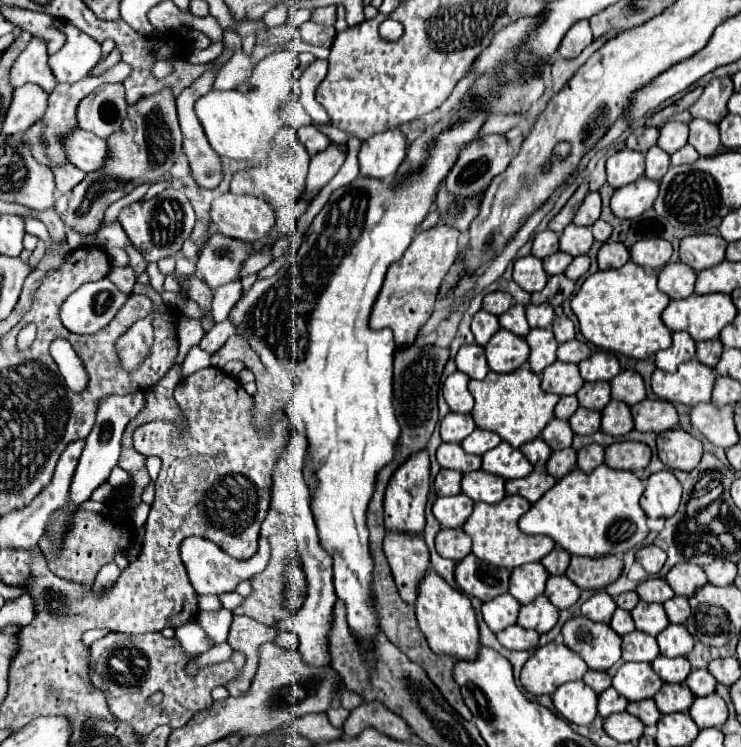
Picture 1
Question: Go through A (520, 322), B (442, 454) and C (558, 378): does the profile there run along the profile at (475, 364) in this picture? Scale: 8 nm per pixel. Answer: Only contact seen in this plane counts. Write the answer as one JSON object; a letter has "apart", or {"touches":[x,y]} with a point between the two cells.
{"A":"apart","B":"apart","C":"apart"}

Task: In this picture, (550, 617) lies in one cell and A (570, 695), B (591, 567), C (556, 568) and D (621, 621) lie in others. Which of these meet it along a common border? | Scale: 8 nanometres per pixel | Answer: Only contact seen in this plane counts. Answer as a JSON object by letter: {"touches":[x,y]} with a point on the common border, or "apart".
{"A":"apart","B":"apart","C":"apart","D":"apart"}

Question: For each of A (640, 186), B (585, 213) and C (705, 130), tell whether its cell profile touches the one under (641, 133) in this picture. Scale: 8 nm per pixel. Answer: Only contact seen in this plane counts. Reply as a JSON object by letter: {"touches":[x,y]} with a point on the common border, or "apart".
{"A":"apart","B":"apart","C":"apart"}

